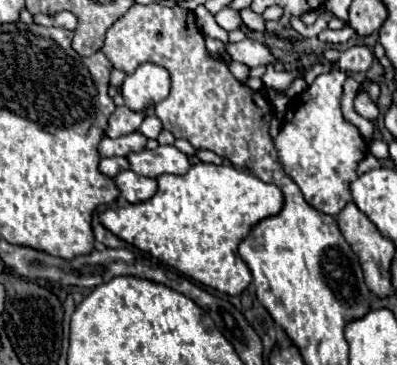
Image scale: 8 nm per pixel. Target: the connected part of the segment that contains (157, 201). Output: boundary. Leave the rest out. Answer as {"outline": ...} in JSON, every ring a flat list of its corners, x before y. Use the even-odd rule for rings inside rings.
{"outline":[[199,162,199,164,193,164,183,176,161,174,157,178,157,192,153,198,139,204,127,204,123,208,121,206,107,208,105,212,101,212,99,220,117,238,125,240,127,244,133,244,141,252,151,254,163,264,177,268,185,276,205,286,211,286,219,292,235,296,235,294,241,294,251,282,251,272,247,264,241,260,241,256,237,254,239,242,249,234,249,230,259,220,279,214,281,208,283,208,283,194,275,184,261,182,251,172,233,168,231,164,215,166,215,164]]}

